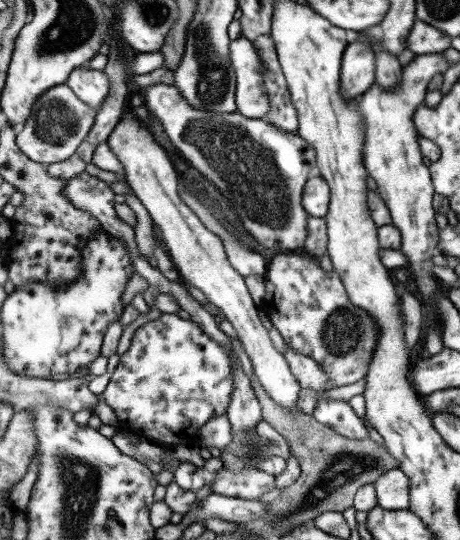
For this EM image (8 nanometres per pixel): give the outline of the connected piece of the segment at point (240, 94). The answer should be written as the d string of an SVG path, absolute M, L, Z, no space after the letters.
M239 35L228 44L229 60L236 74L234 103L245 118L263 119L269 99L263 90L260 68L262 60L248 38Z

